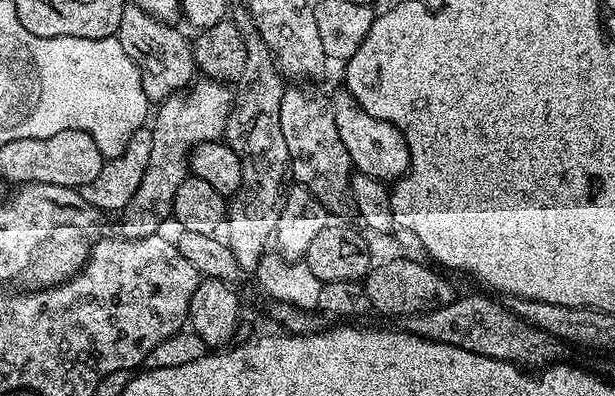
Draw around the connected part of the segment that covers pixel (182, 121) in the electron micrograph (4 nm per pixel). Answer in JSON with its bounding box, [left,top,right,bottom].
[121,78,233,240]

